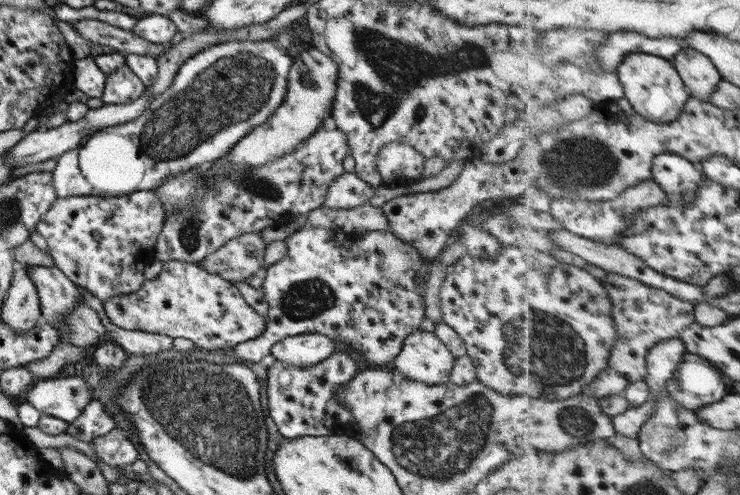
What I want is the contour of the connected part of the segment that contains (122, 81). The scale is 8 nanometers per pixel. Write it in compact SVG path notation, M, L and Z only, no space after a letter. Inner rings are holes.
M123 64L106 76L100 99L105 104L125 104L135 100L145 87Z

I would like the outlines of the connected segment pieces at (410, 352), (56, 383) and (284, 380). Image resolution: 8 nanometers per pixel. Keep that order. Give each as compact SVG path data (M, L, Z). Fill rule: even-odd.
M418 330L403 339L401 350L392 357L391 368L403 378L439 385L449 381L455 359L432 332Z
M53 376L39 378L24 392L21 400L33 406L41 415L71 424L92 400L90 394L81 377Z
M343 351L331 353L317 364L297 368L278 360L267 362L267 408L279 435L285 439L303 436L328 436L341 434L341 428L351 423L349 409L339 401L330 400L340 386L346 384L358 372L355 362Z

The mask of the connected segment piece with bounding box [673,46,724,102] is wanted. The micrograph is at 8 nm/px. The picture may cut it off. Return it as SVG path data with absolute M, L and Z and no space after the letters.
M684 46L673 62L690 96L710 102L718 84L724 80L711 57L696 48Z

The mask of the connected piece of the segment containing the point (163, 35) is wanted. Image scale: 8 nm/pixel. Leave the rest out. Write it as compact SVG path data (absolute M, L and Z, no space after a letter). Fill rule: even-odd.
M159 13L139 15L131 32L143 40L155 44L172 43L178 35L174 23Z

